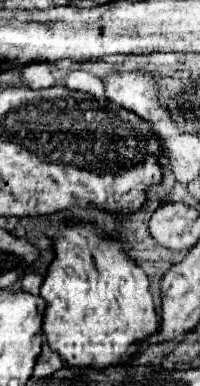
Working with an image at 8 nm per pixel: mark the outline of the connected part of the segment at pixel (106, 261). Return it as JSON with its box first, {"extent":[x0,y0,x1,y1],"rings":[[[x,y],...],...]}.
{"extent":[40,225,158,369],"rings":[[[74,225],[74,227],[66,227],[58,233],[52,233],[52,239],[54,239],[54,245],[56,245],[56,259],[54,263],[48,267],[48,273],[46,273],[46,279],[44,279],[44,285],[40,289],[40,295],[48,301],[48,309],[44,311],[44,333],[46,333],[46,341],[50,345],[50,349],[54,353],[60,355],[60,359],[64,361],[64,365],[68,367],[92,367],[92,369],[106,369],[106,367],[118,367],[118,365],[124,365],[124,363],[130,363],[132,359],[136,359],[140,355],[140,347],[138,343],[140,341],[146,341],[150,335],[154,335],[158,331],[158,319],[156,319],[156,311],[154,311],[154,303],[152,303],[152,295],[148,291],[148,277],[146,273],[126,257],[126,253],[120,249],[120,243],[118,241],[112,241],[112,239],[102,239],[92,227],[86,227],[86,225]]]}

